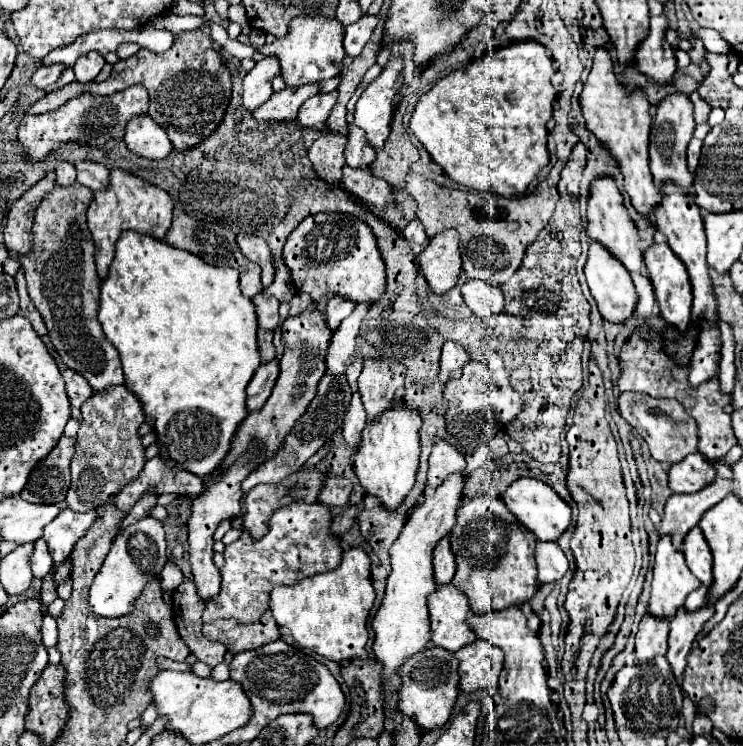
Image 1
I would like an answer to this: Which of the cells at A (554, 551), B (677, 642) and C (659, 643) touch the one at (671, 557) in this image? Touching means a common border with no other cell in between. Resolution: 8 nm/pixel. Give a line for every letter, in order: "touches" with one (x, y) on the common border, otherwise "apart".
A: apart
B: touches (676, 613)
C: touches (658, 617)

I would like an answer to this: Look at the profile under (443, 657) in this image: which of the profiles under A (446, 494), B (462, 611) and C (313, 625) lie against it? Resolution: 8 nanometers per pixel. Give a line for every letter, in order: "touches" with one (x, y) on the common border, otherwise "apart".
A: touches (400, 680)
B: touches (444, 648)
C: apart

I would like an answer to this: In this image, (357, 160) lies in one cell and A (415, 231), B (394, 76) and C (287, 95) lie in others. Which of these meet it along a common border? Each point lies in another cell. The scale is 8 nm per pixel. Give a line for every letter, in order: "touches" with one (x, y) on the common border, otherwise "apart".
A: apart
B: touches (365, 135)
C: apart

